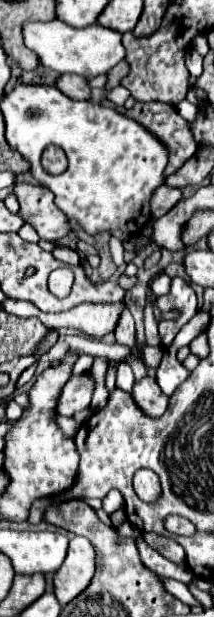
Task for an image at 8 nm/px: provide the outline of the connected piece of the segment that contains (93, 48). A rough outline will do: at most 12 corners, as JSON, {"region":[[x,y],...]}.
{"region":[[54,18],[24,44],[58,74],[94,78],[124,60],[120,34]]}

